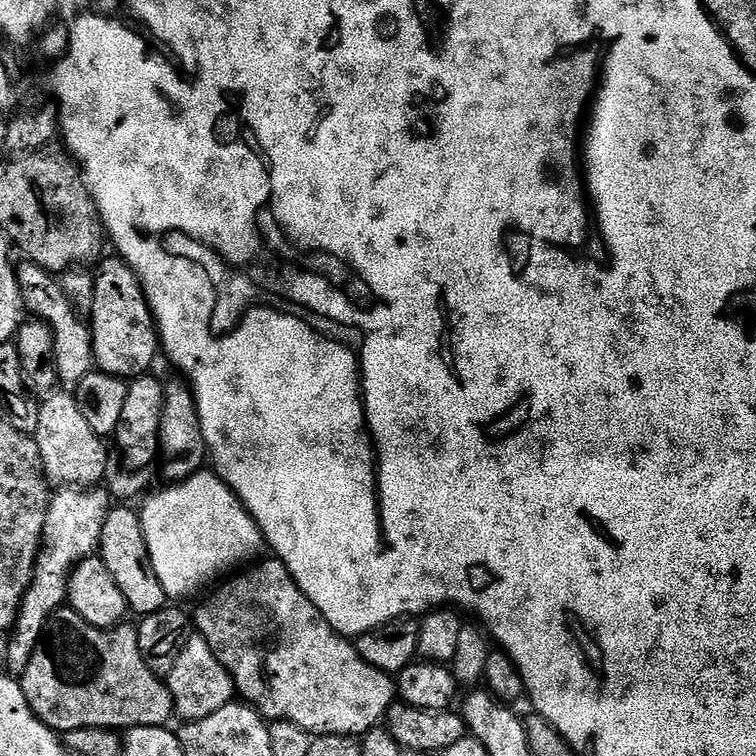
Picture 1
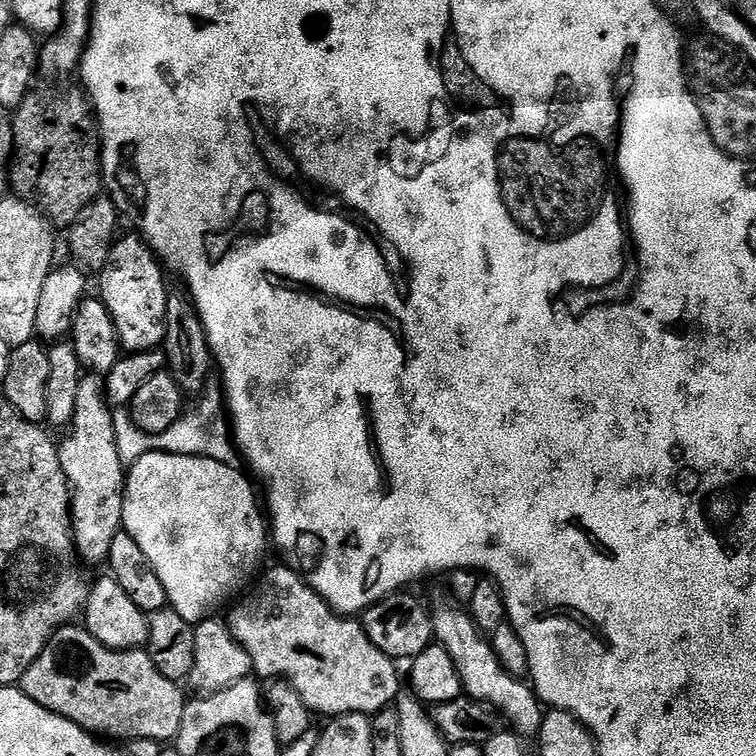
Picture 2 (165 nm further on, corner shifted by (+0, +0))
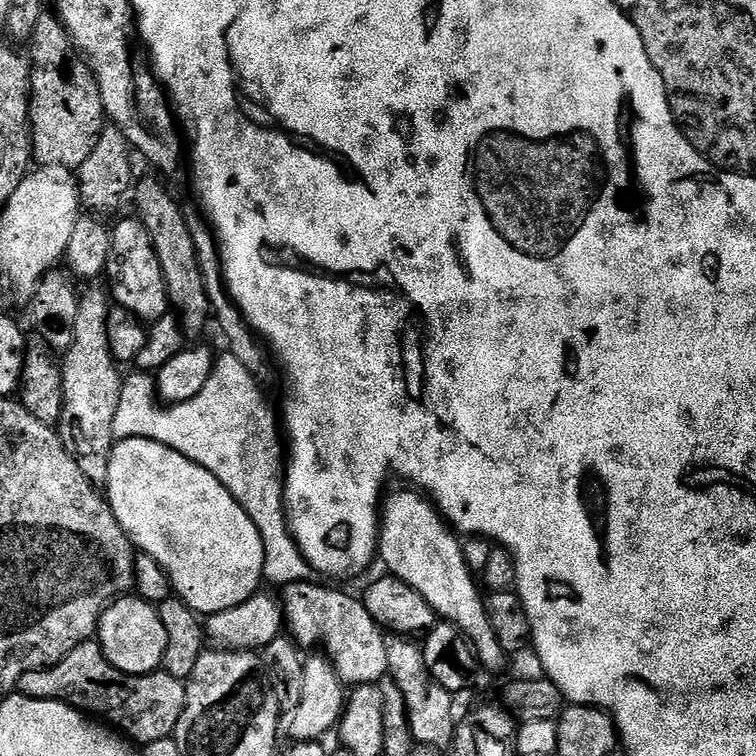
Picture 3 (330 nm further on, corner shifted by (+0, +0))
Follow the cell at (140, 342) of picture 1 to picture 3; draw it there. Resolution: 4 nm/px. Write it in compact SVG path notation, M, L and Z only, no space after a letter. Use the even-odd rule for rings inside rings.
M139 218L131 219L111 225L112 245L106 273L107 279L112 279L110 296L119 307L126 309L139 321L155 322L170 312L166 278L162 278L162 266L158 266L158 254L154 250L154 242L150 242L146 226Z

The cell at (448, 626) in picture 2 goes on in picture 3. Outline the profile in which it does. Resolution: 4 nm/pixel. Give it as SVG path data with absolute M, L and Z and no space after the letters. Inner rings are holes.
M408 490L412 492L396 492L392 497L385 499L382 504L382 515L380 518L380 538L378 541L378 556L382 561L384 559L384 564L391 575L398 577L402 582L406 582L410 586L414 586L414 590L418 590L418 594L422 594L422 598L426 598L426 602L430 602L430 606L435 610L437 617L441 621L455 624L456 629L468 639L469 644L472 646L473 652L476 654L477 660L480 661L481 668L484 669L485 673L492 674L492 672L500 672L504 667L507 666L508 660L510 660L509 653L504 652L502 646L499 645L498 635L494 632L494 627L490 624L490 618L488 617L487 610L485 608L485 597L482 595L480 597L481 589L478 587L476 589L476 584L474 581L474 573L468 569L466 566L466 558L464 557L464 549L462 547L461 541L458 539L457 533L453 531L447 520L440 515L435 504L432 503L431 499L425 498L419 491Z

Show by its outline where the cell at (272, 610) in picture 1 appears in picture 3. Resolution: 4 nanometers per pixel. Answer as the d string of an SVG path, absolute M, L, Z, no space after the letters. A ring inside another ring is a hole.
M312 583L289 584L283 589L284 623L292 639L304 650L314 647L321 640L327 659L331 660L345 685L379 685L380 679L388 676L388 645L385 633L376 625L374 618L370 618L363 599L356 597L355 600L344 592L335 592L332 588L319 588Z

